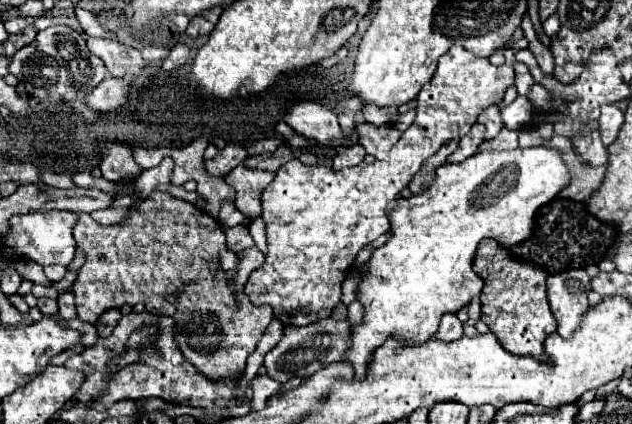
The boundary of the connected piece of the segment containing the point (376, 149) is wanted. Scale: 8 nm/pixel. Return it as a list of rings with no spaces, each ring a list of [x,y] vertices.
[[[368,122],[358,124],[358,144],[366,148],[368,154],[372,154],[377,160],[384,160],[394,144],[398,142],[402,132],[396,128],[386,126],[372,126]]]

